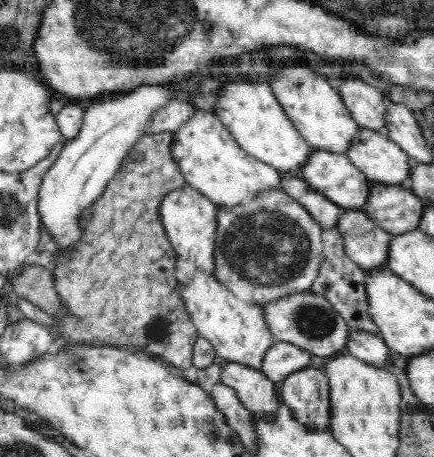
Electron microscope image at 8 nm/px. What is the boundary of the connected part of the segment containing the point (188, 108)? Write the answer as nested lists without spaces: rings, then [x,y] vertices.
[[[177,98],[170,100],[152,114],[151,124],[145,129],[145,135],[164,131],[175,132],[185,121],[188,121],[193,109],[192,103],[183,102]]]

